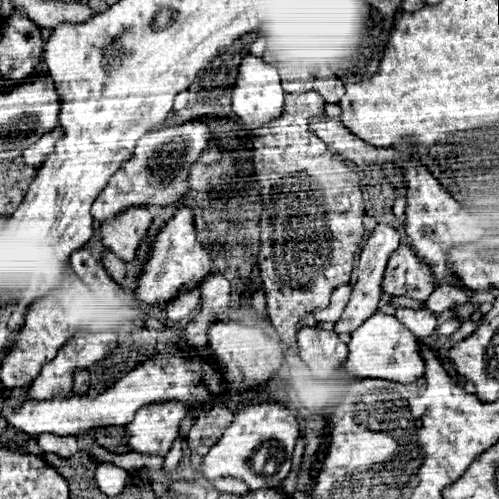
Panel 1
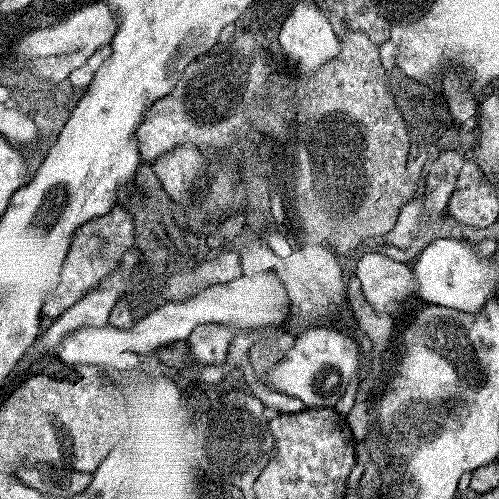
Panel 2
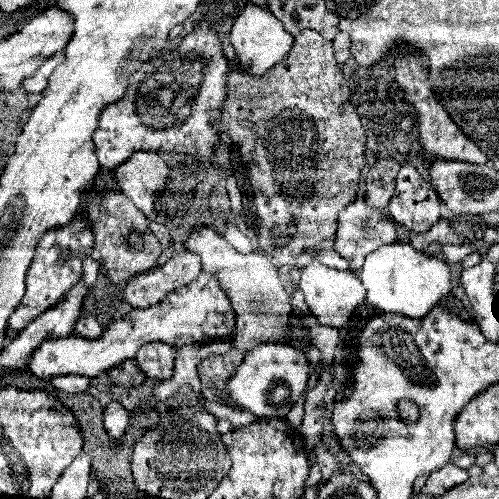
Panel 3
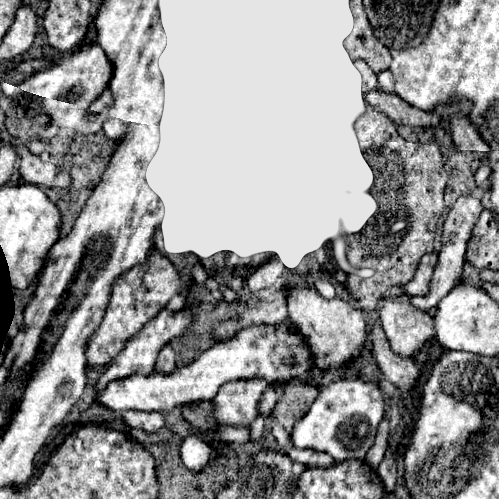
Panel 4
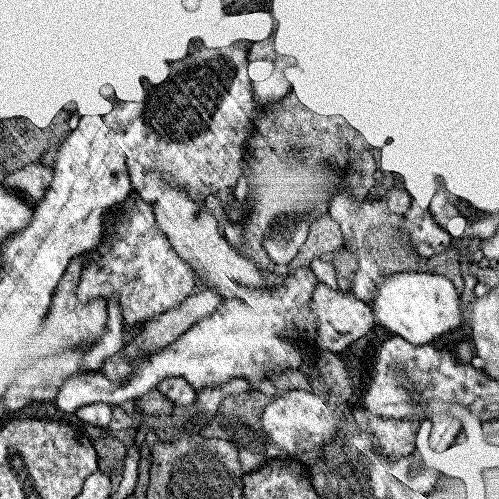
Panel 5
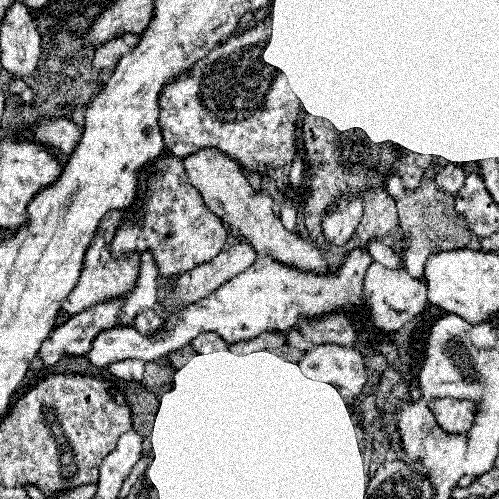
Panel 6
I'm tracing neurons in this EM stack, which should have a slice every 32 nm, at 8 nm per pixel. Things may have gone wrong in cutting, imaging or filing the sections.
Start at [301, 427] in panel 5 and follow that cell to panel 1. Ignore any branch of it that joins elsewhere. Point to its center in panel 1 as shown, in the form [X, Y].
[232, 457]

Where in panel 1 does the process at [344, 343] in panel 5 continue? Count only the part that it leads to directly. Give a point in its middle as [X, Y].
[325, 354]

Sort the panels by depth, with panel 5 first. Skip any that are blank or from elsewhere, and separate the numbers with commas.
5, 6, 3, 2, 4, 1

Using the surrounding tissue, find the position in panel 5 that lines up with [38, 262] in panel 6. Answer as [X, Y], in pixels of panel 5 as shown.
[5, 305]

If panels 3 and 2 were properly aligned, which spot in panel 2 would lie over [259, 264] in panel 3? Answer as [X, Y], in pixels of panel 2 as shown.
[317, 252]

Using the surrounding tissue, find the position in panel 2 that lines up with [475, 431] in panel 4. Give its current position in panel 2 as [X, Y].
[446, 384]

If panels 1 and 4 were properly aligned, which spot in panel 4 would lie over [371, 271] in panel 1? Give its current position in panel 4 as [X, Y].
[454, 242]

